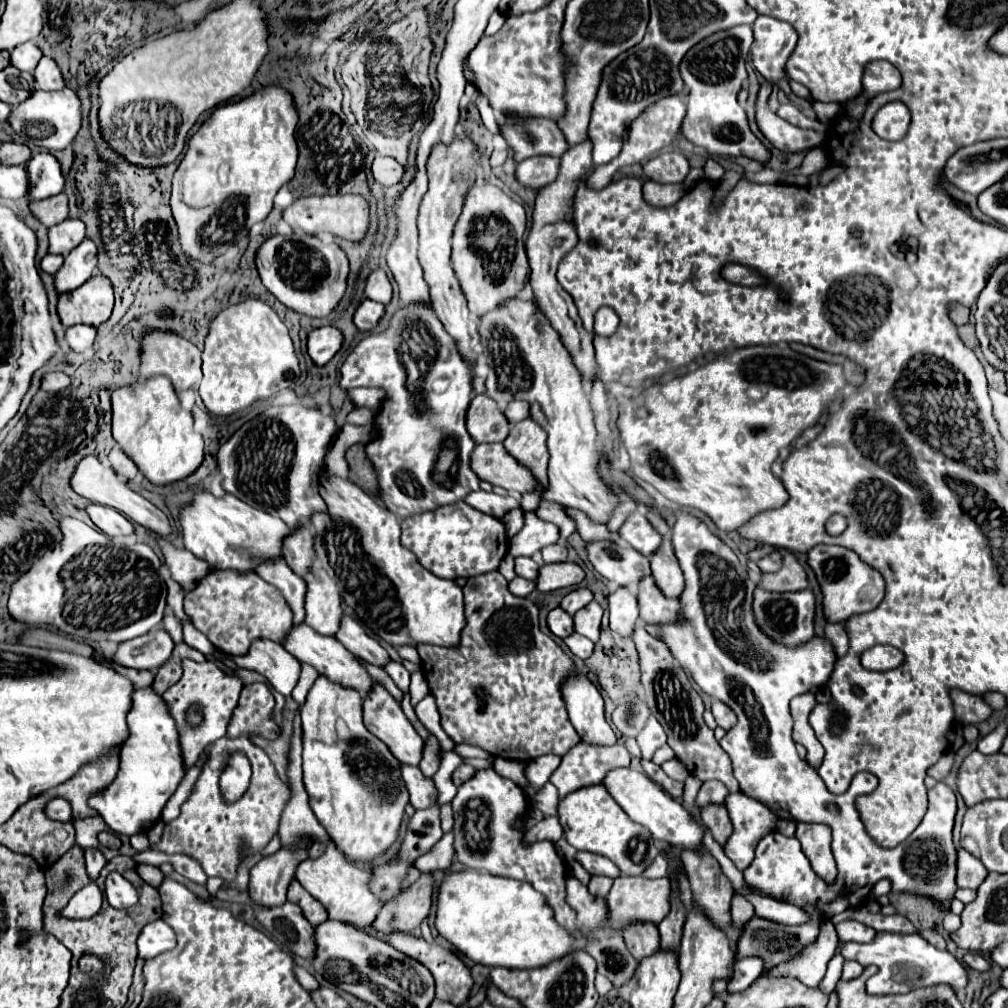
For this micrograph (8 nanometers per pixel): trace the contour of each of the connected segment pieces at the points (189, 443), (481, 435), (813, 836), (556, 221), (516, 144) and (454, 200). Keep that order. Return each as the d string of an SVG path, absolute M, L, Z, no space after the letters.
M153 376L113 390L111 412L115 442L153 484L181 480L199 468L203 460L203 438L195 432L193 416L181 406L169 378Z
M477 394L467 410L467 430L475 444L503 442L509 434L509 420L495 400L487 394Z
M797 822L795 838L801 842L811 868L819 872L825 882L833 882L837 876L833 852L831 852L831 828L811 828L807 822Z
M589 140L569 148L561 156L561 168L559 168L557 180L553 184L543 186L537 194L535 212L533 212L533 228L531 228L527 244L525 244L529 266L531 266L529 282L533 286L535 302L545 312L545 316L551 320L551 326L561 334L561 342L571 352L575 366L581 368L581 372L587 380L591 380L597 374L591 334L583 330L581 318L577 316L577 308L575 308L571 296L557 282L555 272L557 272L557 266L563 260L563 256L567 252L571 252L579 240L577 232L575 232L575 220L573 220L573 194L575 194L579 182L585 180L585 176L591 168L593 168L593 160L591 160L591 142Z
M505 112L501 124L503 124L501 134L507 140L507 146L515 162L539 154L559 158L567 150L565 136L557 128L555 120L549 118L521 120L521 116L513 112Z
M455 134L449 146L439 144L433 148L427 160L429 172L429 190L423 196L419 208L419 264L425 272L425 280L429 282L429 296L431 306L437 318L443 322L445 330L455 338L459 352L465 360L477 362L479 356L479 332L477 332L477 318L469 312L465 294L461 292L459 280L451 266L451 236L453 226L461 214L463 198L469 186L475 182L475 158L473 158L473 142L467 134Z

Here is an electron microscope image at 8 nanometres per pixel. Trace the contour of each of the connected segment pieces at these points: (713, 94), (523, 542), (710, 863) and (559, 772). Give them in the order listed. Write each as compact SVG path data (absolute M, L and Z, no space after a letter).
M735 26L729 30L715 32L695 44L687 54L685 60L679 64L681 78L687 86L687 114L681 126L681 134L693 142L709 150L711 154L725 154L725 156L749 156L755 160L765 162L769 158L767 148L751 134L747 116L743 108L737 104L737 92L741 82L747 80L745 60L749 56L749 48L753 44L751 26Z
M525 512L525 524L517 536L509 538L509 554L515 556L533 556L537 550L545 548L559 540L557 526L543 522L535 516L535 512Z
M707 848L705 856L697 856L697 852L681 852L681 862L685 866L695 900L703 906L709 918L713 918L713 924L725 930L731 922L729 904L735 892L727 876L721 872L719 862Z
M579 742L563 756L559 768L551 776L551 784L555 784L559 796L563 798L577 788L601 784L609 770L629 766L629 762L631 754L621 744L595 746Z

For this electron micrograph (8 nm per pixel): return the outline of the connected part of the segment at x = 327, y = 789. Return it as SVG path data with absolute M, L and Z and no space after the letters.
M319 676L311 686L307 700L301 708L303 720L303 782L309 794L311 810L317 820L323 824L331 840L337 844L341 852L351 856L353 860L373 862L379 858L397 838L399 824L409 804L409 792L401 780L399 760L389 752L389 748L377 740L361 720L363 700L351 688L341 688L341 684L333 684Z

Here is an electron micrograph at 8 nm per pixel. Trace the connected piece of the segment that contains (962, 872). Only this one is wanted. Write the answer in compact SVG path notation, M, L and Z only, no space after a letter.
M959 850L959 868L957 868L957 886L959 888L973 888L977 890L977 886L987 878L987 870L983 868L981 860L977 860L975 856L971 856L969 852Z

